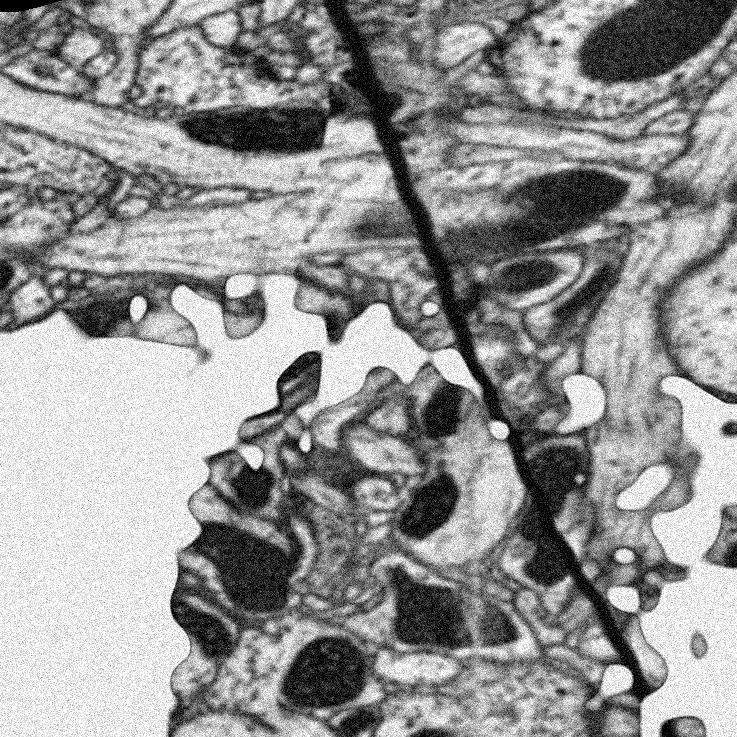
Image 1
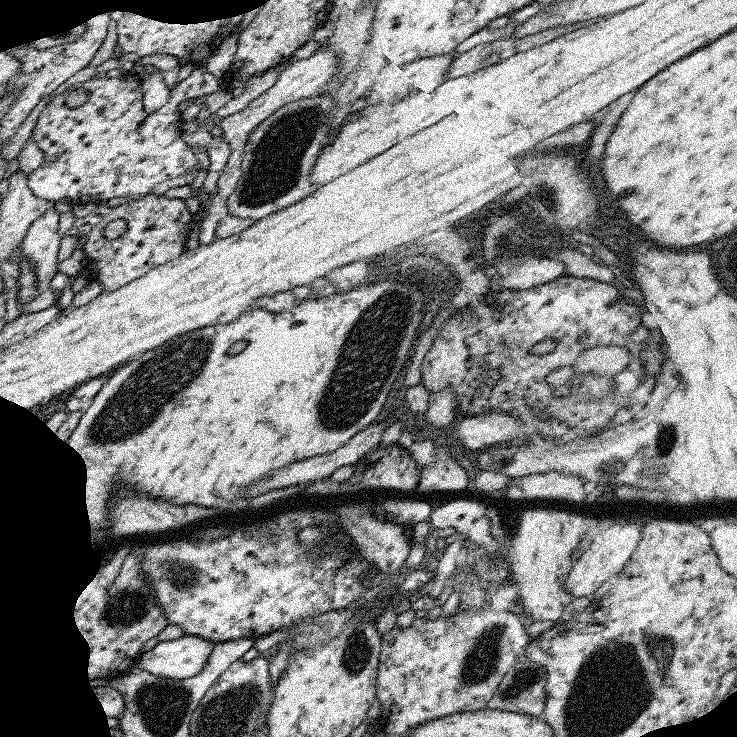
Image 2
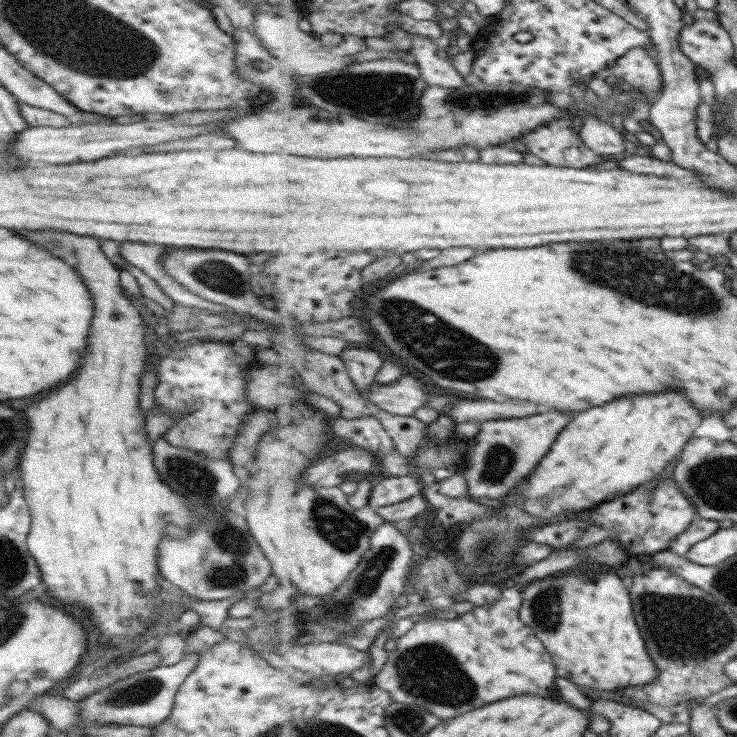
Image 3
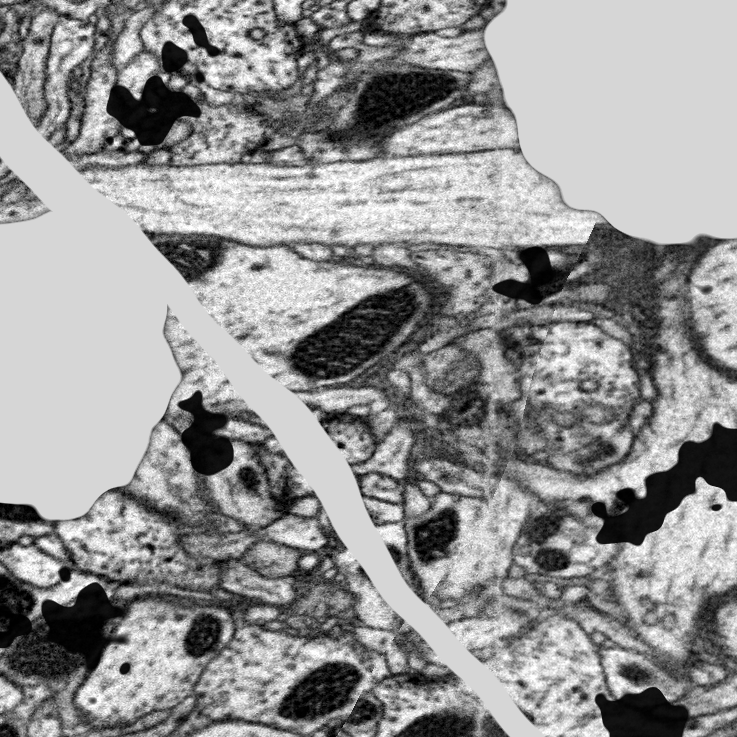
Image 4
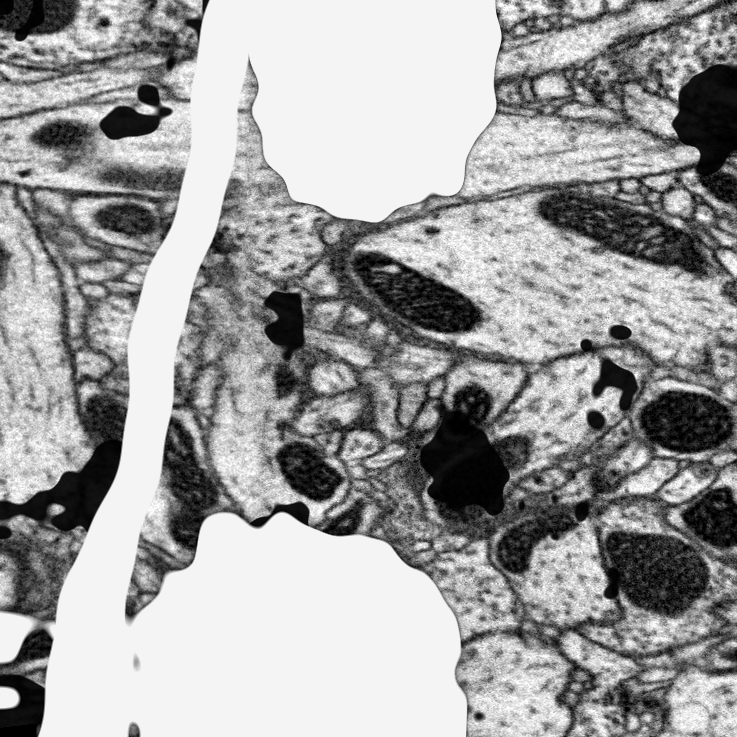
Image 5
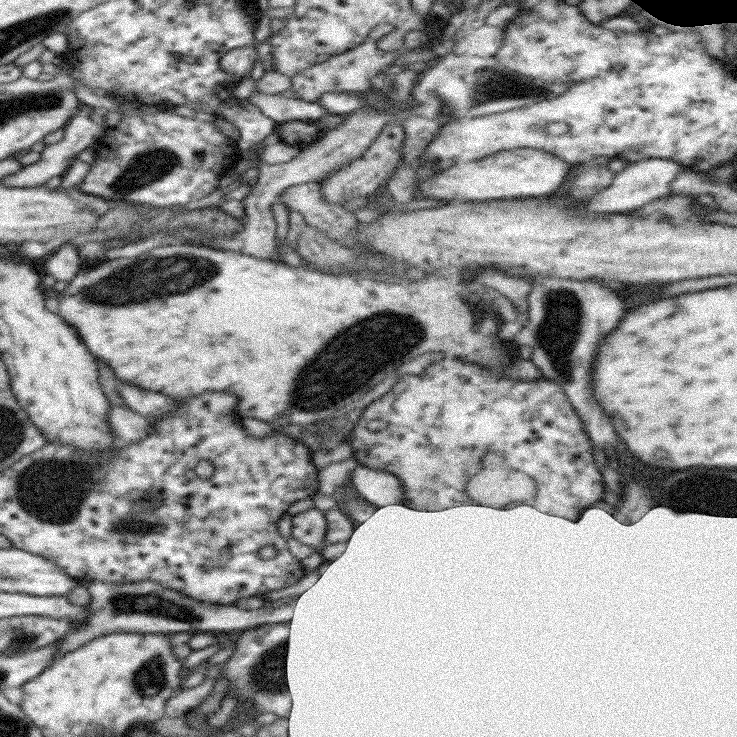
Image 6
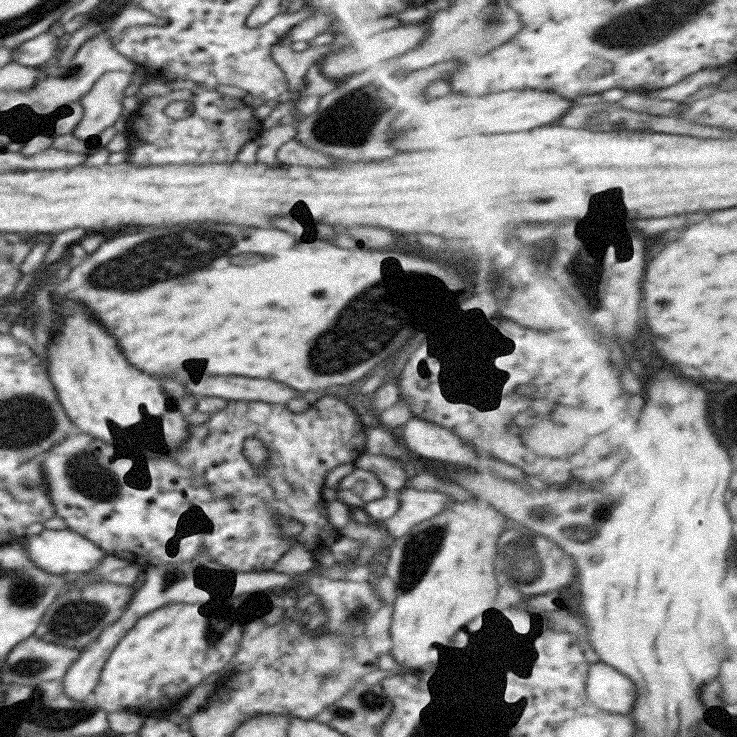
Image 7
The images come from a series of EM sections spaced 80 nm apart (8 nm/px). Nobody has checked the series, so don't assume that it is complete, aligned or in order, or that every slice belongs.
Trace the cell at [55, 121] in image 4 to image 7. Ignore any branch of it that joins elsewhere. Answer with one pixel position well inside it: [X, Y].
[37, 51]

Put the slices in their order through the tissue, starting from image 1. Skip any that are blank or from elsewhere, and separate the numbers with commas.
1, 5, 3, 4, 2, 7, 6

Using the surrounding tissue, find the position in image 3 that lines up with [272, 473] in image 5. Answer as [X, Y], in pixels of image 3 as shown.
[298, 518]

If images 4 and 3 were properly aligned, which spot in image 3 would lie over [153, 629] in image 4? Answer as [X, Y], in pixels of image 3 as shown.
[594, 608]

